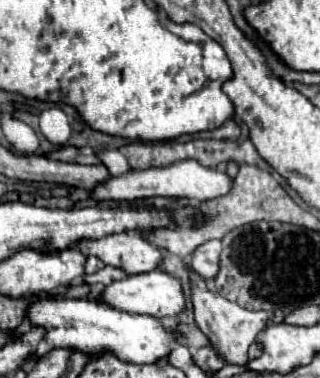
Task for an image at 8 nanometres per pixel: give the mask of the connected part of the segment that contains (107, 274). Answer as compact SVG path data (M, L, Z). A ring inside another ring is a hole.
M107 265L107 267L103 267L101 271L97 271L97 273L93 273L93 275L85 275L85 283L103 283L103 285L109 285L109 283L113 283L113 281L117 281L117 279L123 279L123 277L127 277L127 273L121 273L121 269L113 269L111 265Z

